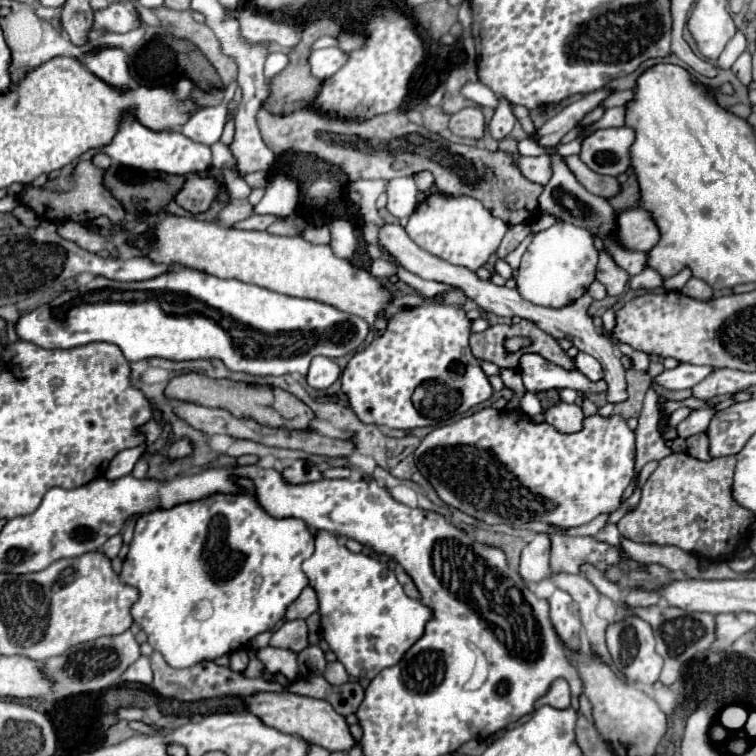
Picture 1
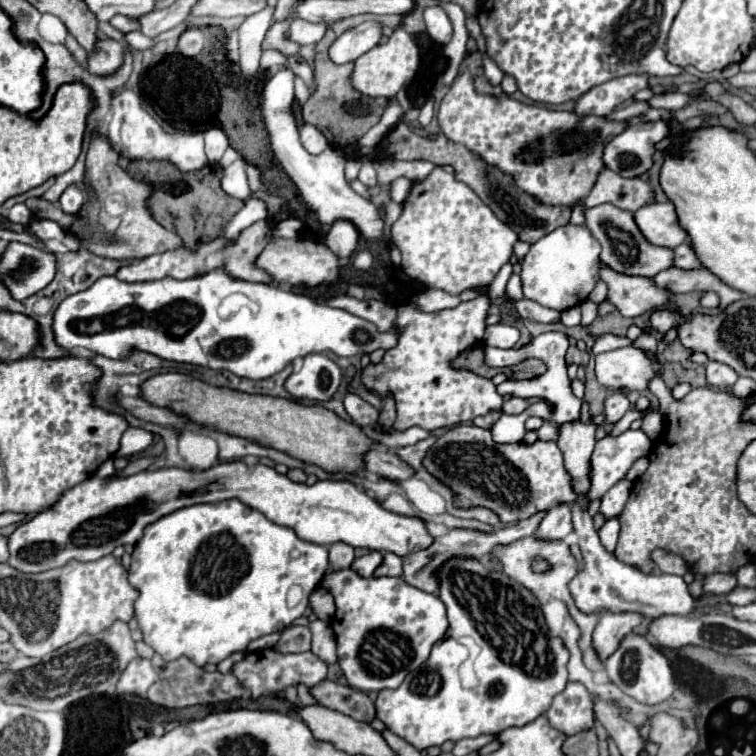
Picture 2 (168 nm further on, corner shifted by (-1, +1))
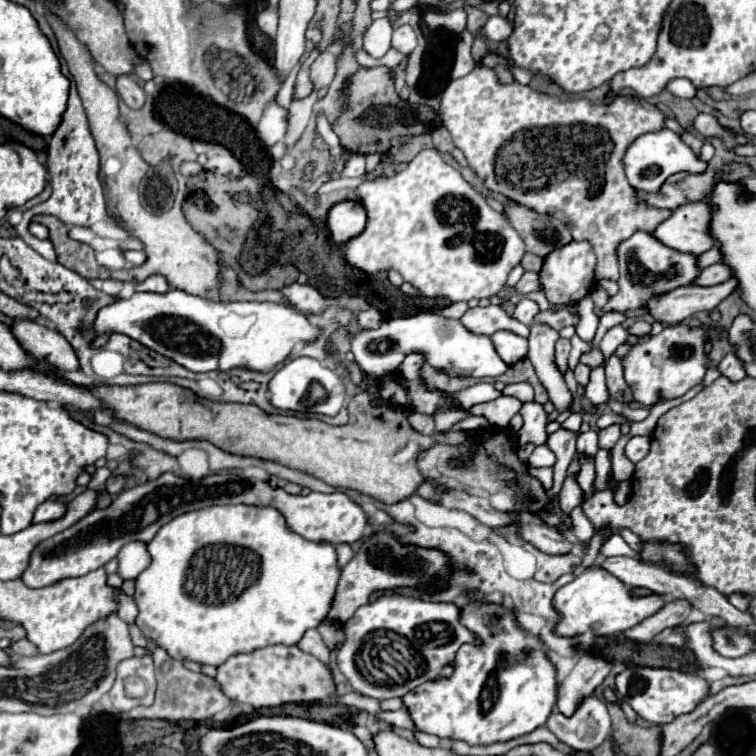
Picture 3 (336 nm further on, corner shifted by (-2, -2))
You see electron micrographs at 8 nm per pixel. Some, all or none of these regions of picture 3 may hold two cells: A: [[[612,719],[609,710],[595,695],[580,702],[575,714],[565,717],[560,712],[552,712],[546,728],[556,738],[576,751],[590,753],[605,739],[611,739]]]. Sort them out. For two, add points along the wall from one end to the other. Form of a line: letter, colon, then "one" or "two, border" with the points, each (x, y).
A: one

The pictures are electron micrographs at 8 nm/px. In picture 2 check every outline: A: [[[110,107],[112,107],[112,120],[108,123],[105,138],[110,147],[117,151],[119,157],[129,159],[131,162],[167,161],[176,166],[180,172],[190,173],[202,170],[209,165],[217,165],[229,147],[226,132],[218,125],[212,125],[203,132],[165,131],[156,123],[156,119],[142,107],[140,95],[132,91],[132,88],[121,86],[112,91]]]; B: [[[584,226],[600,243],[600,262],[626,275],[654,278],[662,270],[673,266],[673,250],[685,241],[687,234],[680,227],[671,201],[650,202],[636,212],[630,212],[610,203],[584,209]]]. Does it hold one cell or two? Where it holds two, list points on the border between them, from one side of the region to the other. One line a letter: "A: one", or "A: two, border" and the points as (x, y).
A: two, border (203, 132), (204, 151), (210, 164)
B: two, border (633, 212), (633, 221), (647, 240), (658, 246), (666, 246), (673, 249)

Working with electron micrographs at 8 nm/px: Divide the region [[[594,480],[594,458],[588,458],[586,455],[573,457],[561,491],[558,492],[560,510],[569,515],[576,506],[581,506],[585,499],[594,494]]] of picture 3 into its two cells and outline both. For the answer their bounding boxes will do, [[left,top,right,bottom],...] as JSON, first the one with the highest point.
[[576,455,595,499],[558,457,585,515]]

